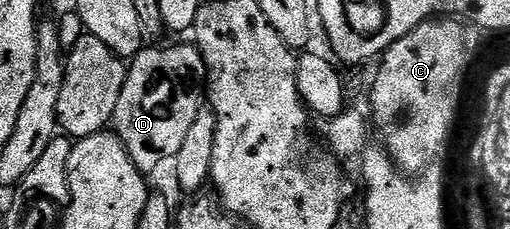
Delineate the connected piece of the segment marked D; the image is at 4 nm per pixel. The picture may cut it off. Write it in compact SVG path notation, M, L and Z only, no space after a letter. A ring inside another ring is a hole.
M194 44L144 48L129 63L112 130L143 175L150 175L156 164L180 152L188 128L196 124L196 116L204 109L203 83L207 78L206 61Z

